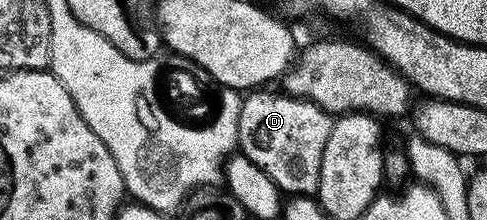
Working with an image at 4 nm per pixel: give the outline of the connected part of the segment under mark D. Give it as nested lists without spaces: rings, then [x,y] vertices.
[[[253,90],[241,101],[238,122],[237,148],[282,193],[294,196],[313,196],[319,186],[319,166],[323,166],[323,149],[331,134],[334,117],[315,102],[300,100],[284,91]]]

